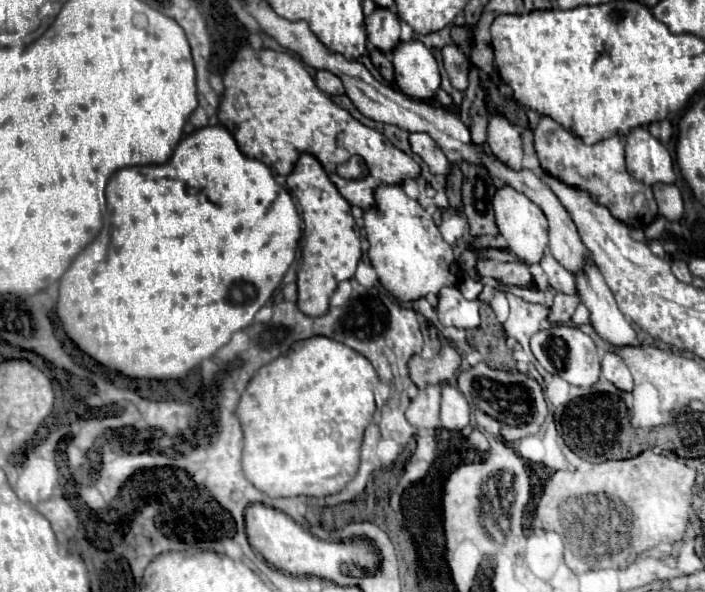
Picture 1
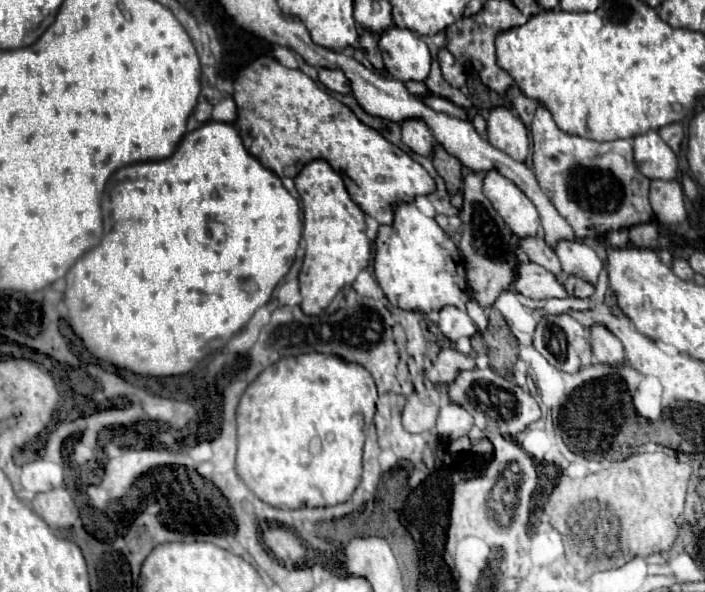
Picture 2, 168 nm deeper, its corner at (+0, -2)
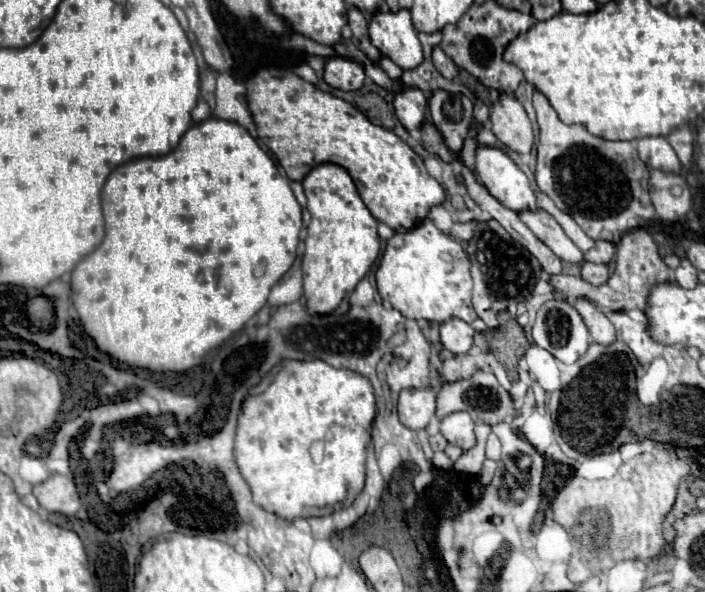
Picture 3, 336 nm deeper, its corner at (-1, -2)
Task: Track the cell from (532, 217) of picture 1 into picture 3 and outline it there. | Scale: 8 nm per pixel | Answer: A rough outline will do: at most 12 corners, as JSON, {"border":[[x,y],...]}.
{"border":[[498,148],[476,150],[476,174],[514,212],[536,210],[526,174]]}

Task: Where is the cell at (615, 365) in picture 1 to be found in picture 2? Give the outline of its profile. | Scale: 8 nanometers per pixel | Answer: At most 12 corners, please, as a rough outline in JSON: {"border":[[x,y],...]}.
{"border":[[591,324],[595,362],[625,362],[621,340],[605,326]]}

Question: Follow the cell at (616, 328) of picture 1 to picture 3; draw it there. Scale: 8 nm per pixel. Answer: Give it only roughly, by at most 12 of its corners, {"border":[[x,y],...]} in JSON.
{"border":[[544,210],[520,218],[560,260],[584,262],[584,252]]}

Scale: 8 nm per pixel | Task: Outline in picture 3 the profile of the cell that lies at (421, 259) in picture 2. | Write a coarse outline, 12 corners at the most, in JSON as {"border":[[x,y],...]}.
{"border":[[428,218],[394,234],[378,292],[412,320],[476,320],[470,260]]}

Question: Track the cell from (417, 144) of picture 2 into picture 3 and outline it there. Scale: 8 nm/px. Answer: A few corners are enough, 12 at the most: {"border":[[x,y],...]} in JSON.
{"border":[[406,88],[394,98],[396,116],[412,132],[426,116],[426,96]]}

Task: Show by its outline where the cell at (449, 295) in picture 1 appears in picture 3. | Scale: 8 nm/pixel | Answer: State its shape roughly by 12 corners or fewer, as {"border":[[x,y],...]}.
{"border":[[450,318],[440,326],[440,338],[452,354],[472,346],[474,328]]}

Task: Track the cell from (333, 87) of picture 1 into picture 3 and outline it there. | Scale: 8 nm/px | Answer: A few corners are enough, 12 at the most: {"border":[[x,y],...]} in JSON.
{"border":[[332,56],[324,80],[338,90],[358,90],[364,70],[358,62]]}

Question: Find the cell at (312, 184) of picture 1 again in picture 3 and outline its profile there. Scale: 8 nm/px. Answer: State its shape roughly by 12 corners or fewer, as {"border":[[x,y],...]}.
{"border":[[350,174],[302,180],[308,314],[328,314],[380,252]]}

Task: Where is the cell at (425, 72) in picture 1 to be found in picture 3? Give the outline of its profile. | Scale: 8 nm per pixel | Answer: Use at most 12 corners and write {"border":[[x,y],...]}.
{"border":[[408,10],[376,12],[372,44],[402,70],[424,62]]}

